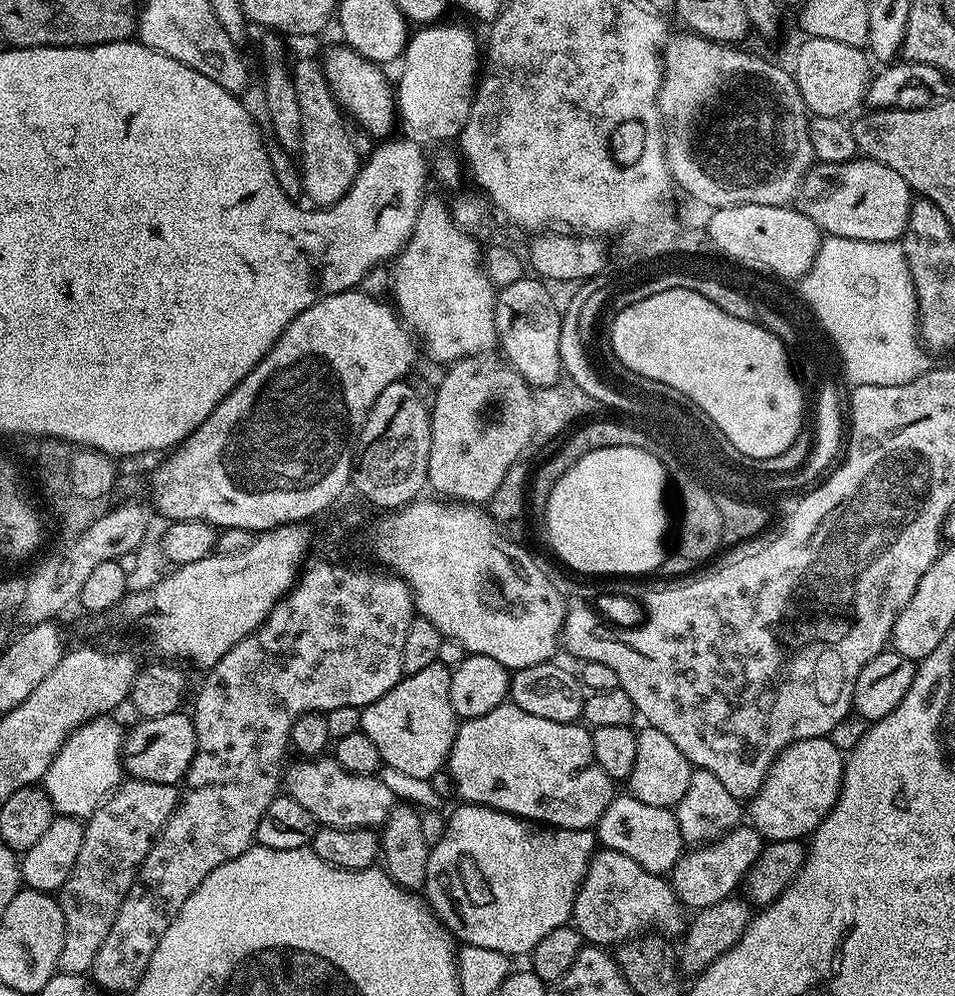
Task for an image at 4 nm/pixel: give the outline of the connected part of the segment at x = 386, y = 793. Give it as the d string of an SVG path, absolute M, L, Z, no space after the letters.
M300 758L297 764L289 763L282 777L286 785L287 795L298 802L298 806L306 806L310 814L316 819L317 825L326 828L370 828L379 829L387 820L392 809L398 803L398 797L392 793L392 788L379 775L359 776L350 774L335 758Z

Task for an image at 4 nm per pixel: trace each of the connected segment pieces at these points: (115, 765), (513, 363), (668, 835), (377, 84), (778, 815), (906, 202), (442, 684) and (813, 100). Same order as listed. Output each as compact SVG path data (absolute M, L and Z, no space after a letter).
M111 715L99 716L76 731L58 750L50 770L44 775L42 787L53 809L62 816L87 818L100 807L122 783L124 771L125 729Z
M525 278L499 289L494 306L499 351L508 365L534 390L555 389L562 380L559 352L562 312L558 304L556 308L548 288L549 285L539 278Z
M631 794L623 795L613 795L610 806L606 806L602 818L594 825L597 841L603 847L618 850L618 854L626 854L626 858L634 858L642 870L656 876L671 873L686 848L675 811L662 806L646 806L646 802L638 802Z
M339 47L328 48L322 55L324 76L332 87L332 95L337 104L349 117L352 115L370 135L380 136L376 138L391 137L398 124L393 81L388 81L388 76L384 73L387 71L381 65L362 58L350 47Z
M827 736L794 742L772 764L772 769L768 771L768 777L764 780L763 786L747 805L746 816L747 819L748 816L752 819L749 820L751 827L755 828L768 842L774 840L803 841L811 837L816 827L828 817L837 798L840 797L845 759L845 753L840 752L838 746L834 746L834 742Z
M855 158L837 164L817 163L804 175L800 183L798 193L798 207L806 218L810 218L821 233L837 236L838 238L854 238L862 242L890 242L899 241L904 235L910 212L914 193L912 187L890 166L882 166L882 162L867 158Z
M449 665L426 666L418 674L404 676L378 702L368 704L360 713L360 731L378 746L378 754L385 765L412 780L431 781L435 772L447 765L454 746L458 717L450 706Z
M813 36L803 41L805 44L796 52L794 79L796 89L804 100L804 107L813 117L847 117L847 112L855 113L859 104L865 103L868 95L868 81L873 69L868 69L869 57L865 49L846 46L846 42L834 42L830 38Z

